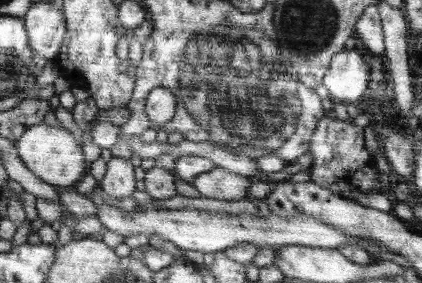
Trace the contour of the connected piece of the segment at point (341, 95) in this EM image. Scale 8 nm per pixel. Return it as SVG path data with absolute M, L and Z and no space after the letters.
M351 46L349 51L340 51L331 60L323 85L334 103L358 102L368 91L368 81L368 63L358 50Z

